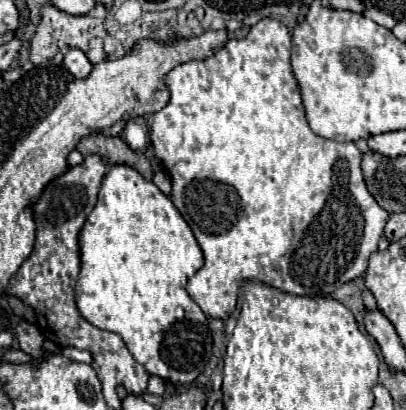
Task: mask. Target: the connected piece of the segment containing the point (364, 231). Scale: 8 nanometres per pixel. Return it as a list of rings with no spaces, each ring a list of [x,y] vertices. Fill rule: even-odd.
[[[264,17],[254,27],[250,27],[244,39],[230,39],[216,55],[212,55],[206,61],[190,61],[172,69],[164,81],[170,87],[170,101],[162,111],[148,117],[148,129],[150,129],[154,155],[164,163],[166,173],[170,175],[170,181],[172,181],[170,199],[176,205],[176,209],[182,213],[186,223],[192,227],[198,239],[198,245],[202,247],[202,253],[204,253],[204,267],[196,271],[194,277],[188,279],[186,291],[198,303],[198,307],[204,311],[206,317],[226,321],[236,308],[235,291],[238,291],[242,281],[248,281],[248,279],[266,283],[284,293],[316,297],[316,295],[334,293],[344,283],[354,281],[356,277],[364,275],[368,267],[368,257],[374,251],[378,251],[378,239],[382,237],[384,225],[390,215],[374,201],[374,197],[366,189],[364,175],[360,169],[362,153],[356,147],[356,143],[330,141],[330,139],[314,135],[312,129],[308,127],[308,121],[304,119],[300,91],[298,91],[296,79],[292,75],[292,67],[290,67],[290,33],[284,23]]]

